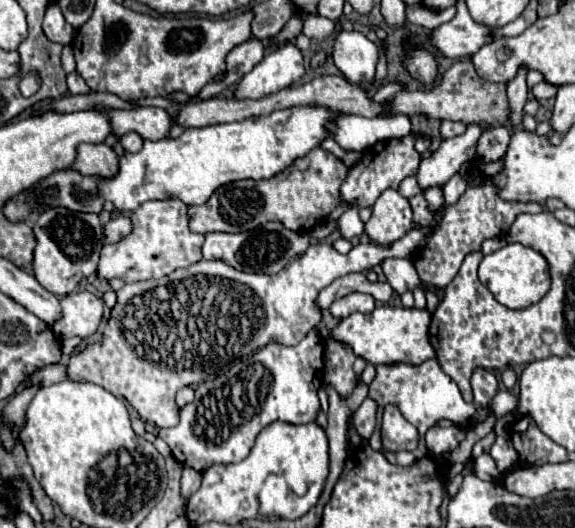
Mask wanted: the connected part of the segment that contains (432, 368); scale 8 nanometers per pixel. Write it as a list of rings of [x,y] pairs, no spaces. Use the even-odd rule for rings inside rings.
[[[430,358],[418,366],[412,366],[412,364],[378,364],[376,366],[376,376],[374,380],[370,382],[370,398],[374,398],[378,402],[378,422],[380,422],[380,414],[384,410],[386,404],[394,404],[398,406],[398,410],[402,412],[402,416],[414,424],[420,432],[420,444],[414,452],[392,452],[392,454],[386,454],[388,460],[392,464],[398,464],[398,466],[408,466],[408,464],[414,464],[416,460],[424,458],[426,456],[426,444],[424,444],[424,434],[428,428],[432,428],[434,424],[438,424],[442,418],[462,426],[462,428],[468,428],[470,426],[470,420],[476,412],[476,408],[472,404],[466,404],[460,396],[460,390],[456,386],[456,382],[446,376],[440,366],[436,364],[436,358]]]

